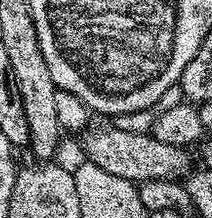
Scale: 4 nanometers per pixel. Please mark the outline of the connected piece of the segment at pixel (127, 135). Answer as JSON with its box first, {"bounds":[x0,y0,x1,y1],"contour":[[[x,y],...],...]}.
{"bounds":[83,130,193,182],"contour":[[[95,130],[84,133],[83,150],[86,161],[103,168],[110,175],[134,182],[148,182],[162,178],[182,179],[192,169],[193,163],[186,149],[157,140],[154,133],[138,134],[135,130]]]}

